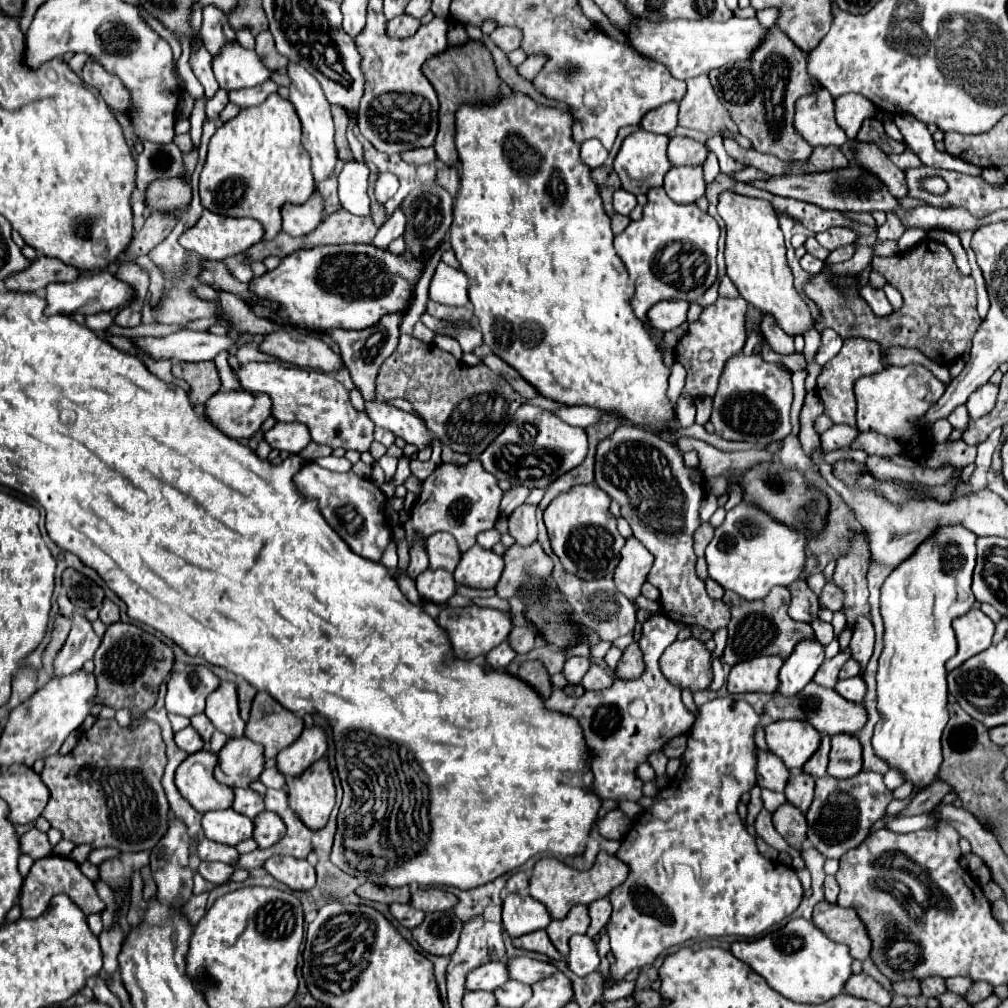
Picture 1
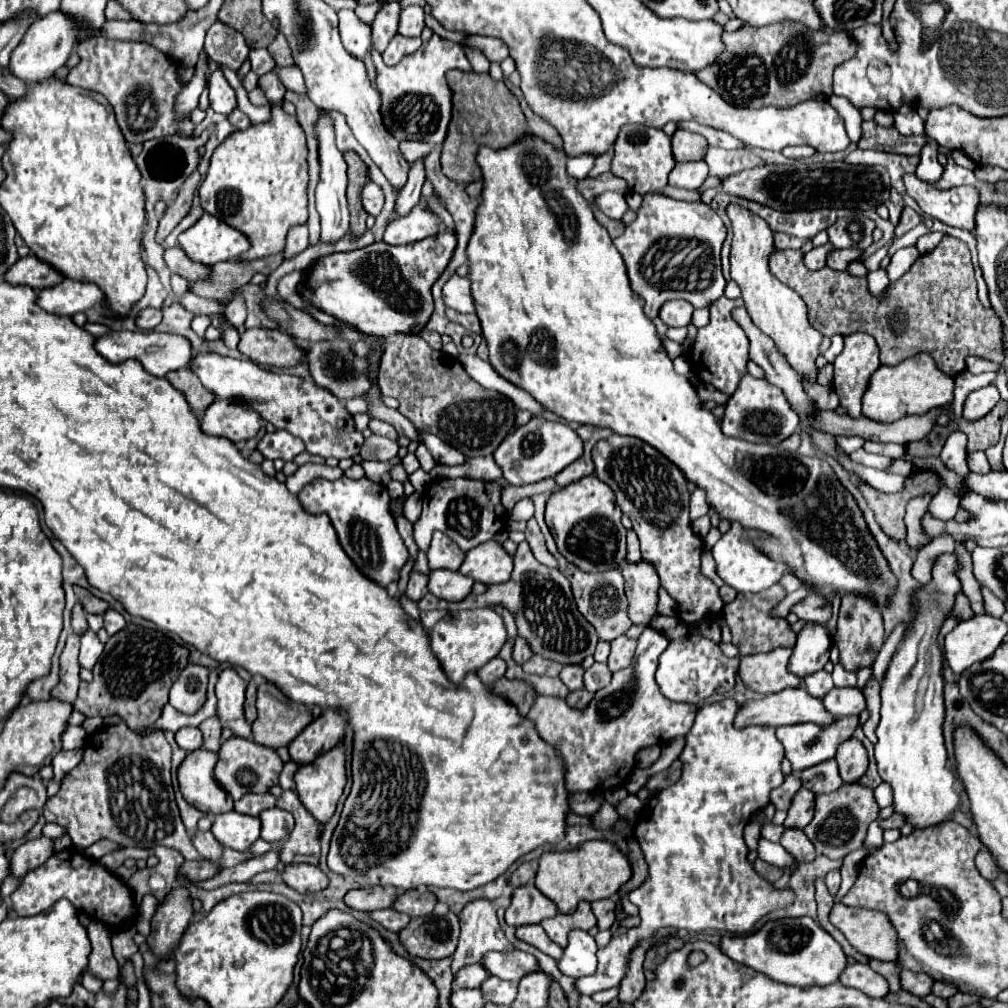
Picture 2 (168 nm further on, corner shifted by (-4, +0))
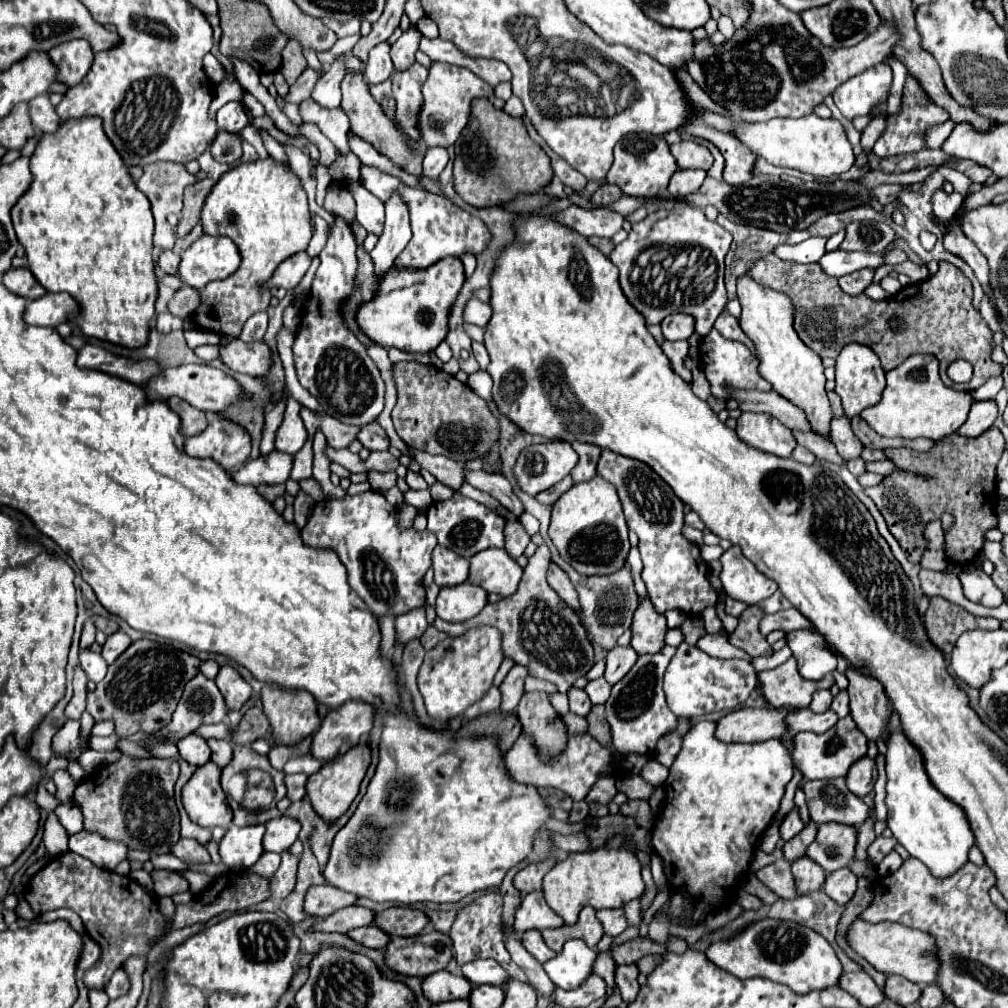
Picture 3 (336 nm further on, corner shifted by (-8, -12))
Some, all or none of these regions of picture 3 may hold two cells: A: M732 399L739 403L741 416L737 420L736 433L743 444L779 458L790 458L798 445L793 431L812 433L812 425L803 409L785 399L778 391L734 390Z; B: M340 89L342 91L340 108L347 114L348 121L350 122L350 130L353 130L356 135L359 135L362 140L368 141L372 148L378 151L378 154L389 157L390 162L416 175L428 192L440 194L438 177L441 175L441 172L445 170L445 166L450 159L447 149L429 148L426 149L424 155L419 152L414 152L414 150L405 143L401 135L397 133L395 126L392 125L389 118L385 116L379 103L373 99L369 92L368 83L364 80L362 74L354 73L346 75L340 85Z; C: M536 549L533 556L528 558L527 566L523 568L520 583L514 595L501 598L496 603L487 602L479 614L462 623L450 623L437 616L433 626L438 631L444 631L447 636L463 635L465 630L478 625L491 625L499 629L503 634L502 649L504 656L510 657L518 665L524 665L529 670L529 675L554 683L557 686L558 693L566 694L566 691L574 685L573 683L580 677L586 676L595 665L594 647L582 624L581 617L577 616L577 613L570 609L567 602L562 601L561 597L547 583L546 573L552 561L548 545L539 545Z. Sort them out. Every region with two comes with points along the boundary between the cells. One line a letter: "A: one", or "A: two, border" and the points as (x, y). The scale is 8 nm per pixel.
A: two, border (741, 412), (743, 410), (768, 412), (793, 430)
B: two, border (423, 155), (421, 159), (421, 174), (424, 177), (437, 180)
C: one

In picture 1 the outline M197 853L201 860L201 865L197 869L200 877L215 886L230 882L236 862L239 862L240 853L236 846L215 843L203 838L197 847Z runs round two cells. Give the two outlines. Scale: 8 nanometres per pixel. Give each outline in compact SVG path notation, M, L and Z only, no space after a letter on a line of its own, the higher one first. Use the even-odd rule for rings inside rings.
M207 838L200 841L197 853L201 861L223 862L234 866L239 862L240 856L236 846L215 843Z
M201 861L197 872L200 873L200 877L203 877L211 884L221 886L230 882L234 868L234 865L228 863Z

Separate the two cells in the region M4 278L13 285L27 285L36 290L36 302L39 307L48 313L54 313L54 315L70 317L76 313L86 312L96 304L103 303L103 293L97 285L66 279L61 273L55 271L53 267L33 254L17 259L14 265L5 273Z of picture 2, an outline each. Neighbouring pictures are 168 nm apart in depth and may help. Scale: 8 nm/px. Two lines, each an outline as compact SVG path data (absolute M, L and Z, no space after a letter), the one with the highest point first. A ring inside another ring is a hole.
M35 255L21 257L4 276L13 285L27 285L33 290L42 290L63 281L63 275Z
M63 278L58 285L36 290L37 304L54 315L70 317L86 312L96 304L103 303L103 293L94 283Z

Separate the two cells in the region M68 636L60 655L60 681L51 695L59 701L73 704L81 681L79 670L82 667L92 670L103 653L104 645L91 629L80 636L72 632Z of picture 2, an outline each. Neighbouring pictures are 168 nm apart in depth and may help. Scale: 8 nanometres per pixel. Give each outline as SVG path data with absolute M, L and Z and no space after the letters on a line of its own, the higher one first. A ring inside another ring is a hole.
M88 629L80 635L80 650L78 655L79 664L85 669L93 669L100 655L103 653L104 645L97 638L97 634Z
M70 633L67 637L63 653L60 655L60 681L53 688L51 695L59 701L70 702L73 704L77 695L81 679L79 670L78 655L80 650L80 636Z

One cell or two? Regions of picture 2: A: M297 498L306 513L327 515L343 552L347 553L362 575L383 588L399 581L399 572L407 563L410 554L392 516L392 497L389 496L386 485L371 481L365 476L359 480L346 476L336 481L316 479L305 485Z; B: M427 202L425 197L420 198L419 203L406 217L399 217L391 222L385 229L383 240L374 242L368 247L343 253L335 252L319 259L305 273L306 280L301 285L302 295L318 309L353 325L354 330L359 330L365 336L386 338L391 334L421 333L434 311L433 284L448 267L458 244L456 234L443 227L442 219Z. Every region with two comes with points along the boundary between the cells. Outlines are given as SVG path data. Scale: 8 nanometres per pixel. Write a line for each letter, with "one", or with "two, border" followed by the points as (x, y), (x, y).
A: one
B: two, border (444, 228), (434, 236), (422, 238), (413, 243), (391, 245), (382, 240)

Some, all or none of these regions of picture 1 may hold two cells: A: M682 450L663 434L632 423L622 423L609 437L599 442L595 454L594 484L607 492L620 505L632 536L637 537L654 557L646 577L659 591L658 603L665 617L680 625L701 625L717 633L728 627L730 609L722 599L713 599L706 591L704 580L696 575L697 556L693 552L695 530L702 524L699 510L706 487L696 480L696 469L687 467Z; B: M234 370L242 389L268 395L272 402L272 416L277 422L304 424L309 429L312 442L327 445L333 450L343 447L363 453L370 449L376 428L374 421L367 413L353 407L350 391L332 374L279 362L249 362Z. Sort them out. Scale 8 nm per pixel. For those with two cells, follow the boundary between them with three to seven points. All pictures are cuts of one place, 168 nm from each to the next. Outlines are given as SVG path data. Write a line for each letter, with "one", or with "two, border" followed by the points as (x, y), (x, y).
A: one
B: one

